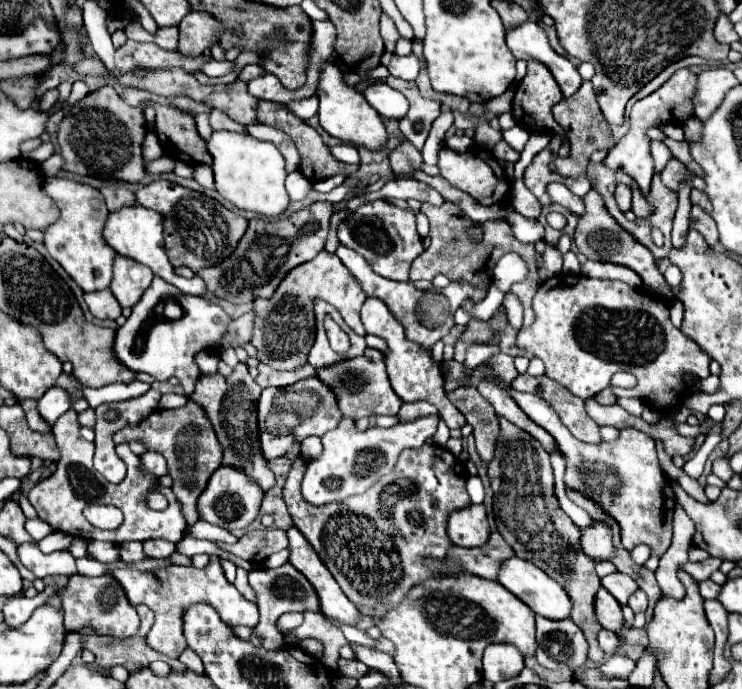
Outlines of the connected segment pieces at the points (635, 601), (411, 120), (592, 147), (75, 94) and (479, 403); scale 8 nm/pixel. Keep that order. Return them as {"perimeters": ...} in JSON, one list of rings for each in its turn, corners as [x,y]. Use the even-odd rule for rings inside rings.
{"perimeters":[[[[635,590],[635,594],[629,598],[629,608],[633,612],[645,612],[647,610],[647,594],[643,590]]],[[[387,76],[385,82],[391,88],[399,90],[409,100],[409,112],[405,118],[399,120],[399,128],[417,150],[423,150],[431,122],[441,114],[441,104],[435,100],[423,98],[415,82],[403,82],[401,78],[395,78],[395,76]]],[[[583,82],[581,88],[571,98],[563,98],[561,102],[557,102],[553,106],[553,116],[561,124],[561,128],[567,130],[567,138],[569,138],[569,144],[571,144],[571,154],[569,156],[565,158],[558,156],[555,159],[557,172],[561,176],[577,178],[579,174],[587,172],[587,160],[589,160],[589,156],[593,152],[611,150],[613,148],[611,132],[607,130],[607,120],[603,118],[603,112],[599,110],[599,104],[597,104],[597,98],[595,98],[591,82]],[[603,140],[607,142],[605,146],[603,146]]],[[[76,81],[75,83],[73,83],[72,91],[71,91],[68,99],[66,100],[65,105],[67,105],[67,104],[70,105],[73,102],[75,102],[76,100],[79,100],[79,99],[85,97],[86,95],[88,95],[91,92],[92,91],[85,83],[83,83],[82,81]]],[[[461,386],[447,392],[447,398],[463,412],[467,422],[473,426],[477,452],[485,464],[495,456],[495,440],[499,438],[499,416],[493,406],[477,392],[477,388]]]]}

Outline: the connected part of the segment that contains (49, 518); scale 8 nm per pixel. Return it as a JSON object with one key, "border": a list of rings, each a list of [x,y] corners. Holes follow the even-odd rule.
{"border":[[[73,408],[67,410],[67,414],[63,414],[63,418],[59,418],[59,422],[55,422],[53,436],[61,450],[57,470],[49,478],[35,484],[27,496],[29,502],[35,506],[41,520],[45,520],[49,526],[53,526],[61,532],[67,532],[71,536],[79,536],[85,540],[105,540],[111,544],[121,544],[125,540],[149,540],[149,538],[163,538],[163,540],[177,542],[183,538],[187,524],[181,516],[181,506],[179,506],[177,498],[173,496],[171,488],[161,488],[157,484],[157,478],[147,476],[139,470],[139,456],[135,456],[127,444],[121,444],[121,460],[127,464],[127,476],[123,482],[111,484],[93,468],[93,444],[89,444],[81,438],[77,414]],[[149,492],[161,492],[169,500],[169,506],[161,512],[151,510],[145,500]],[[89,504],[117,506],[125,516],[123,524],[117,530],[99,530],[99,528],[91,526],[83,516],[83,508]]]}

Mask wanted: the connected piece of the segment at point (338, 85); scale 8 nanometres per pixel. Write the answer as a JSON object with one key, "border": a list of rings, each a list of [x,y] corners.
{"border":[[[331,62],[323,66],[323,74],[317,86],[317,96],[319,96],[319,122],[327,134],[339,138],[341,142],[353,144],[357,148],[363,146],[367,150],[383,150],[387,146],[389,134],[379,114],[375,114],[373,106],[369,106],[369,102],[363,98],[359,90],[347,86],[341,80],[339,68]]]}

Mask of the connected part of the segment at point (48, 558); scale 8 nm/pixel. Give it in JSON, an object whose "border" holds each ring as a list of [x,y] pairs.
{"border":[[[27,542],[23,546],[17,546],[17,556],[19,556],[21,564],[27,570],[31,570],[37,578],[55,576],[55,574],[71,576],[77,572],[75,570],[75,558],[67,550],[45,554],[39,550],[37,542]]]}

